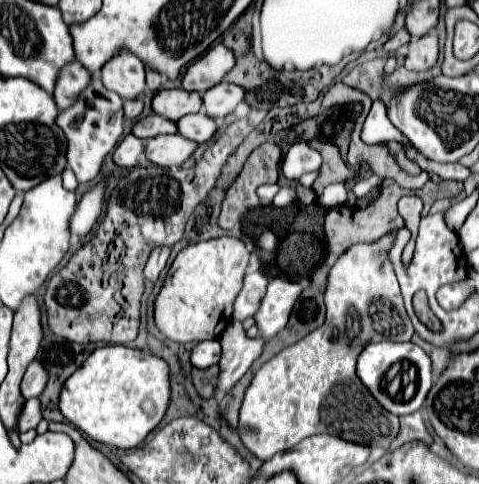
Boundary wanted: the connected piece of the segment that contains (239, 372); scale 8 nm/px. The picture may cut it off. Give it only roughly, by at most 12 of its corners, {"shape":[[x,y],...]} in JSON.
{"shape":[[230,320],[218,342],[222,356],[216,394],[228,392],[262,354]]}

